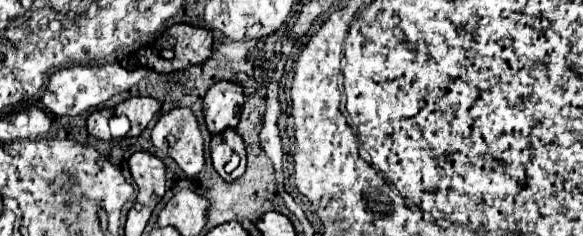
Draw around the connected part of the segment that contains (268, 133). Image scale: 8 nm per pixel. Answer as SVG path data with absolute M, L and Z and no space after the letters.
M271 78L269 86L267 86L267 108L263 114L263 128L259 132L259 142L261 148L265 150L265 154L269 156L269 160L273 162L275 168L275 177L277 184L283 184L283 172L281 170L281 162L283 158L283 146L281 146L281 138L279 138L279 128L277 128L277 118L279 118L279 100L277 100L277 80Z

